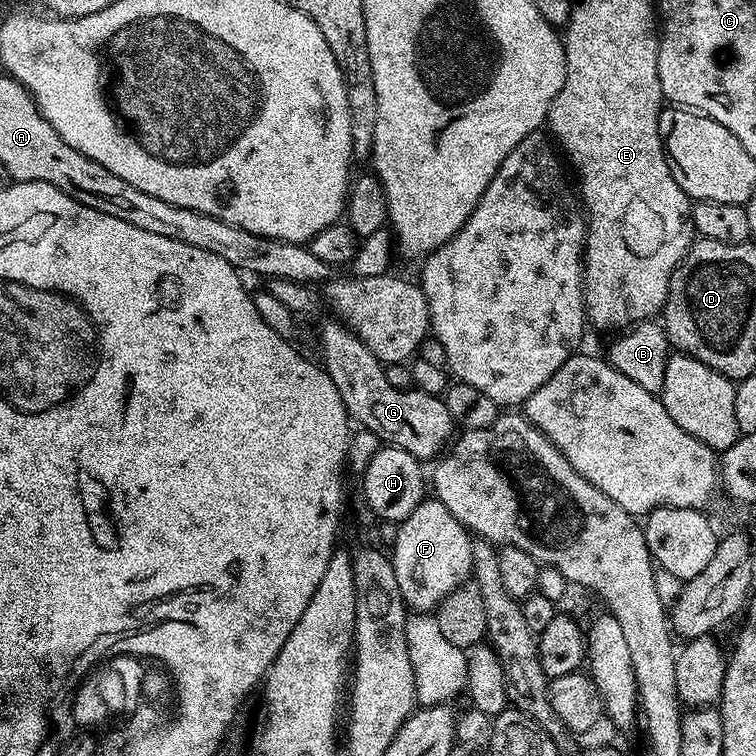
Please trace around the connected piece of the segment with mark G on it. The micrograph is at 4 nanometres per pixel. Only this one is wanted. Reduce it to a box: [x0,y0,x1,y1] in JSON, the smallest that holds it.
[320,318,456,462]

